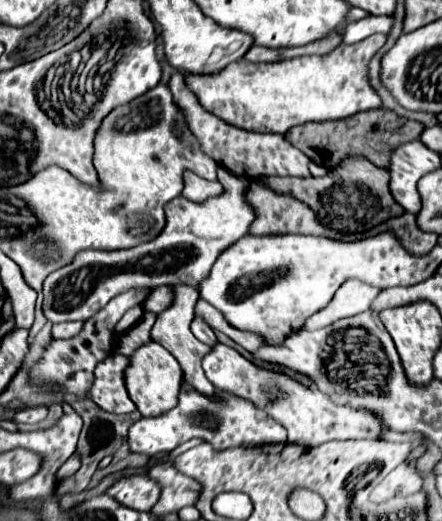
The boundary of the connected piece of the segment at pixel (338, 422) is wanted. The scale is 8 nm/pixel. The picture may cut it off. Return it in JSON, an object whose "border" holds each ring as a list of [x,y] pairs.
{"border":[[[215,344],[215,348],[203,358],[203,370],[219,392],[251,400],[257,408],[263,408],[271,418],[285,426],[291,444],[319,446],[331,440],[379,440],[381,434],[389,430],[387,426],[383,426],[383,422],[379,422],[379,418],[375,418],[375,414],[371,414],[371,410],[335,406],[319,390],[307,390],[301,386],[295,388],[293,384],[285,382],[279,374],[255,366],[251,360],[247,360],[237,350],[225,344]]]}

